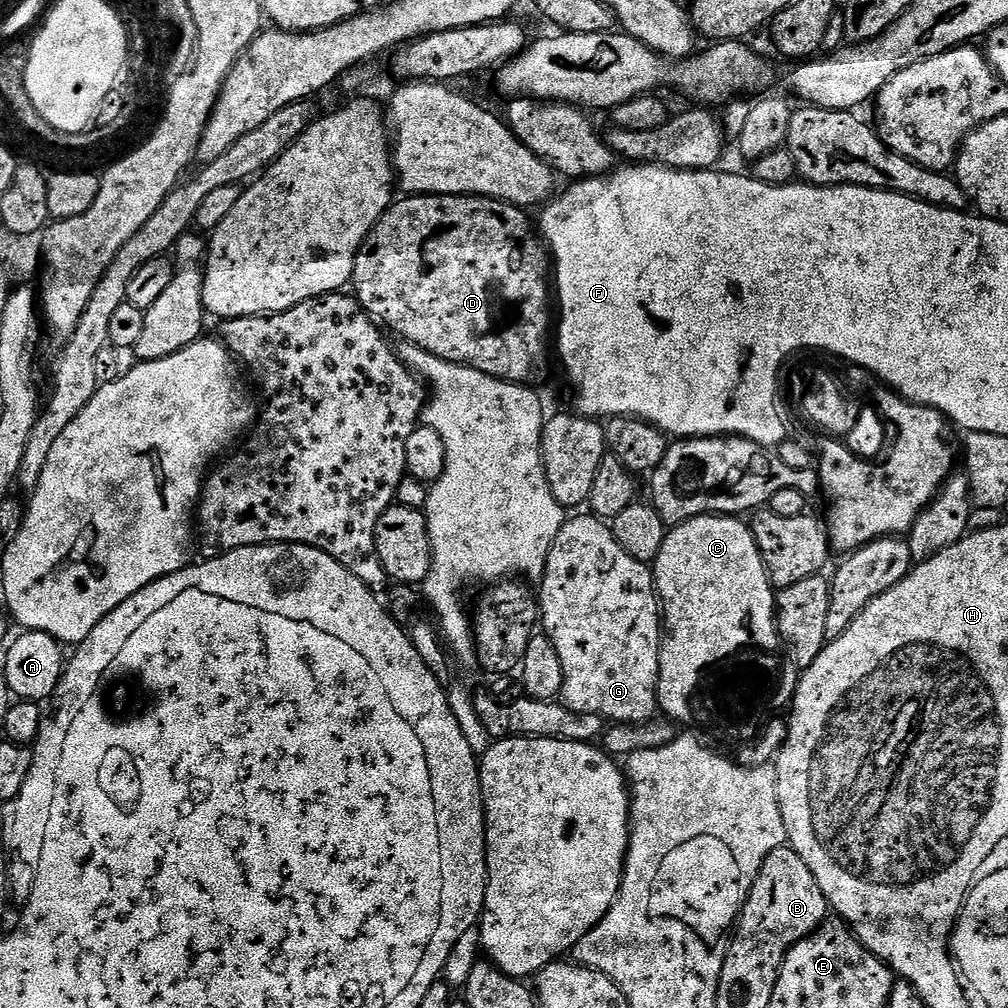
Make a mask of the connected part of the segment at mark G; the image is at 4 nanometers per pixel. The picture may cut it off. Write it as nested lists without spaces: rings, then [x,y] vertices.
[[[591,514],[565,519],[558,538],[554,538],[554,546],[548,555],[548,561],[544,567],[544,574],[538,581],[538,607],[540,609],[539,623],[542,625],[543,635],[554,642],[558,650],[558,658],[562,658],[562,674],[564,675],[564,690],[562,702],[570,710],[582,714],[598,714],[605,721],[618,724],[643,724],[657,715],[656,687],[658,686],[658,674],[660,673],[660,646],[662,643],[662,605],[656,594],[656,582],[654,572],[649,565],[638,562],[618,546],[611,527],[605,521],[597,520]]]

